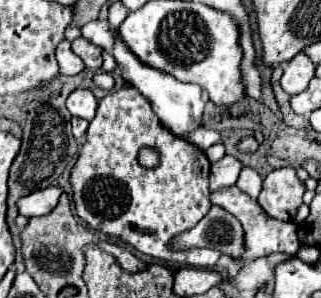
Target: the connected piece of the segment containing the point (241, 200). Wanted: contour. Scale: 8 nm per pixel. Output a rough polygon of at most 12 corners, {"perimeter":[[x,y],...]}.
{"perimeter":[[237,186],[211,192],[245,226],[241,264],[301,248],[297,224],[267,216]]}

